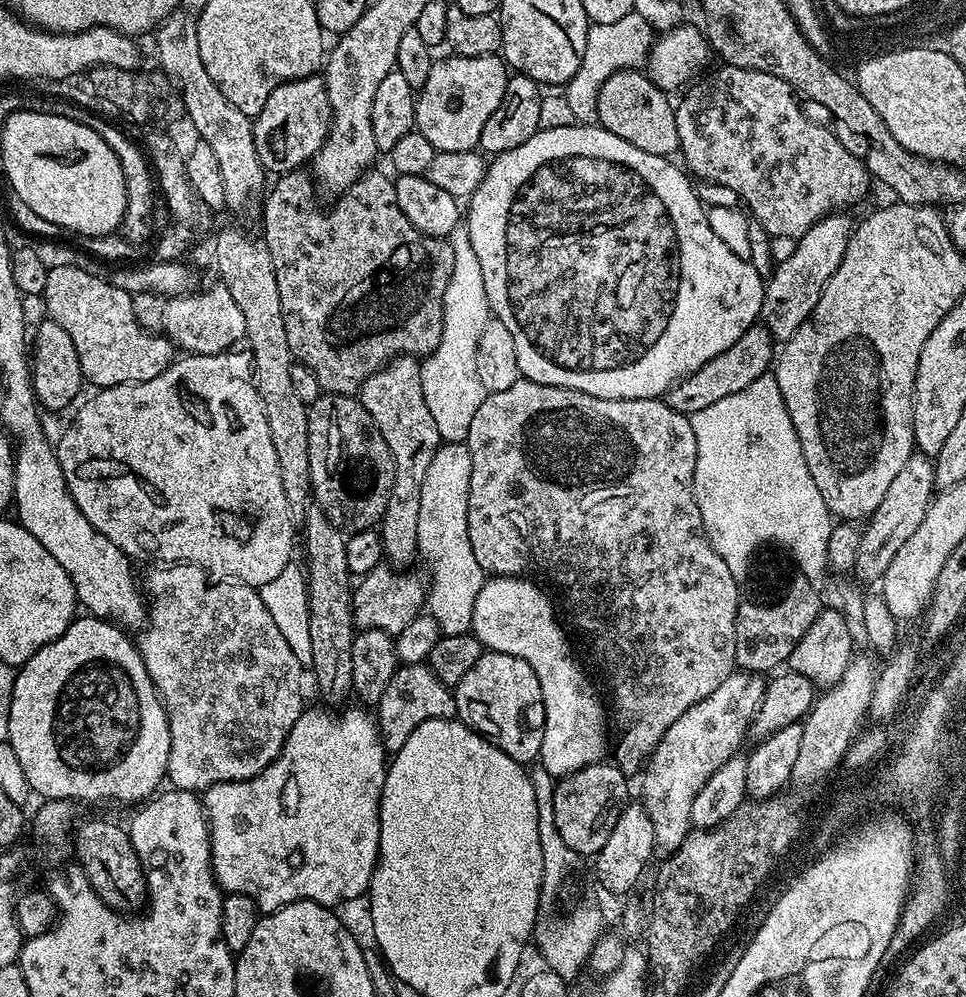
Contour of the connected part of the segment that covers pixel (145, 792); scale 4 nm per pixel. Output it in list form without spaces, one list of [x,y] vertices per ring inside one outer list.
[[[91,614],[81,615],[79,618],[73,619],[72,625],[68,627],[65,632],[61,634],[54,642],[50,642],[46,646],[42,646],[42,650],[38,650],[34,653],[24,665],[15,673],[12,682],[12,701],[10,702],[10,718],[8,719],[8,738],[6,743],[10,746],[14,746],[14,754],[18,754],[18,762],[22,765],[22,770],[26,774],[26,782],[30,782],[33,793],[37,797],[44,800],[70,800],[73,802],[81,802],[85,800],[88,804],[108,804],[111,800],[117,800],[120,804],[134,804],[139,805],[141,802],[147,801],[149,797],[153,795],[165,783],[168,774],[168,759],[170,758],[170,726],[168,725],[168,719],[166,718],[166,710],[164,709],[164,703],[160,701],[160,695],[156,693],[156,687],[154,682],[150,678],[150,674],[146,670],[146,666],[142,662],[140,657],[140,649],[134,643],[125,629],[115,625],[110,620],[101,620],[99,616]]]

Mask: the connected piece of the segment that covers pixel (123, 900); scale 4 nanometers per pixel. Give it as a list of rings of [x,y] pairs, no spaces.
[[[83,820],[77,825],[73,835],[74,856],[90,882],[90,886],[100,896],[102,902],[119,913],[131,913],[145,907],[148,895],[143,866],[139,862],[131,844],[129,829],[119,828],[112,820]]]

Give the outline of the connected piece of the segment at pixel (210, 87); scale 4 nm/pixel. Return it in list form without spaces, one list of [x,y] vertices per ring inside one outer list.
[[[180,15],[169,16],[155,29],[159,71],[174,82],[179,94],[184,95],[182,108],[197,132],[195,135],[204,140],[218,158],[218,167],[222,170],[222,191],[226,194],[225,209],[229,213],[248,212],[255,204],[257,207],[266,188],[266,170],[261,166],[258,150],[254,146],[253,117],[242,114],[242,110],[238,110],[238,106],[234,106],[234,102],[230,102],[230,98],[214,86],[214,78],[210,78],[210,74],[206,74],[206,66],[202,66],[195,23]]]

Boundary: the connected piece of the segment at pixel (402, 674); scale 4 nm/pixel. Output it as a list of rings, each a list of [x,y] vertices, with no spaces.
[[[427,663],[400,664],[394,678],[390,678],[390,686],[386,686],[386,694],[382,694],[380,703],[375,705],[374,715],[385,753],[394,754],[406,746],[406,738],[410,738],[422,722],[453,719],[456,716],[456,698],[453,689],[444,684]]]

